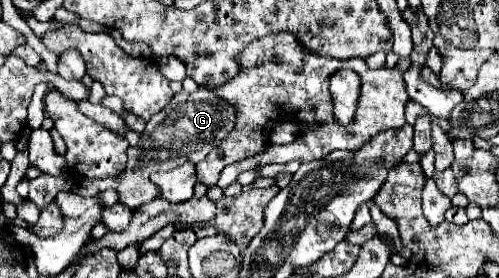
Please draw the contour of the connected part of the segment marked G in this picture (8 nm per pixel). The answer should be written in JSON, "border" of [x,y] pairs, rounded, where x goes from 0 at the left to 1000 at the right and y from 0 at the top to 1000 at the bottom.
{"border":[[[403,309],[395,331],[375,338],[375,331],[355,331],[339,381],[323,396],[315,417],[307,417],[291,468],[283,475],[279,518],[255,532],[259,561],[259,604],[251,604],[251,626],[238,633],[238,705],[242,727],[267,755],[283,748],[287,734],[311,719],[319,709],[319,676],[303,655],[297,637],[303,619],[335,612],[363,597],[375,583],[375,561],[383,547],[403,547],[403,518],[411,511],[439,511],[455,496],[471,453],[471,381],[463,367],[447,367],[427,324]]]}

